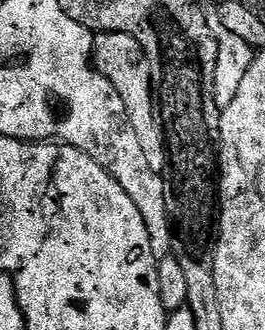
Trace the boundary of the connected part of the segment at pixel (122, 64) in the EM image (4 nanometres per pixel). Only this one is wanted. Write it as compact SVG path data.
M119 31L101 32L94 41L92 66L108 80L112 89L116 89L116 93L120 93L126 106L128 121L140 141L140 149L144 149L144 157L148 157L148 165L152 165L152 169L156 169L159 173L165 172L168 167L168 152L166 138L154 106L150 62L136 37L128 37L128 33Z

